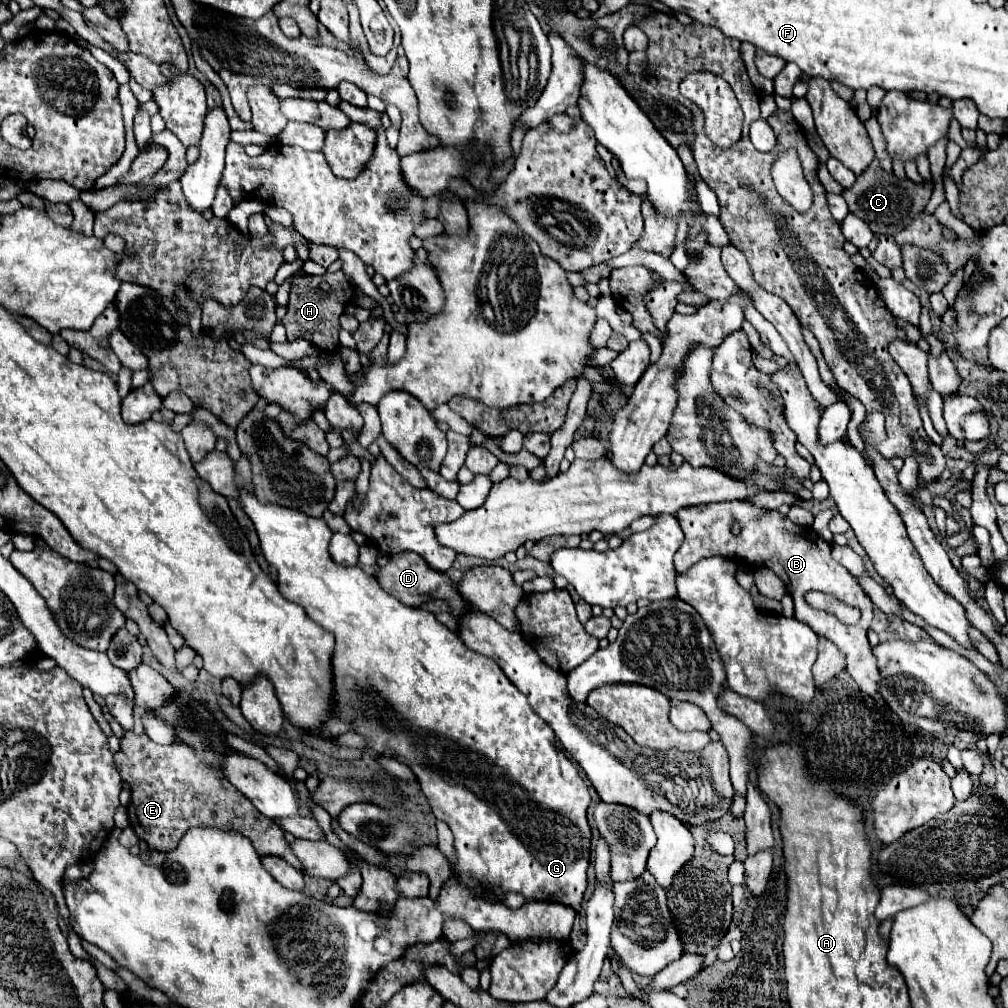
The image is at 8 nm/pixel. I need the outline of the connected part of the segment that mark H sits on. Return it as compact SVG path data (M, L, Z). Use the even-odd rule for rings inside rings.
M342 272L336 274L324 274L324 276L292 276L292 288L290 288L290 300L288 300L288 310L286 316L282 320L288 340L294 338L306 338L308 342L312 342L318 350L322 352L334 352L338 348L338 332L340 332L340 324L338 318L344 312L344 306L348 300L354 298L354 290L352 286L346 282ZM320 282L328 282L330 284L330 292L324 292L320 288Z

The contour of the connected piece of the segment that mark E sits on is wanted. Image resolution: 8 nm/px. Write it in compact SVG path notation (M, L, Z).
M176 690L176 694L160 706L160 718L176 732L178 740L174 744L156 744L146 732L136 736L132 730L124 730L120 750L114 754L114 764L122 780L132 788L128 820L134 832L154 850L174 850L180 836L192 826L234 828L252 840L260 856L280 856L294 868L302 868L284 838L284 830L262 816L254 804L228 782L222 768L214 766L222 764L230 754L224 730L214 714L200 700L192 698L192 694L188 704L188 692Z

